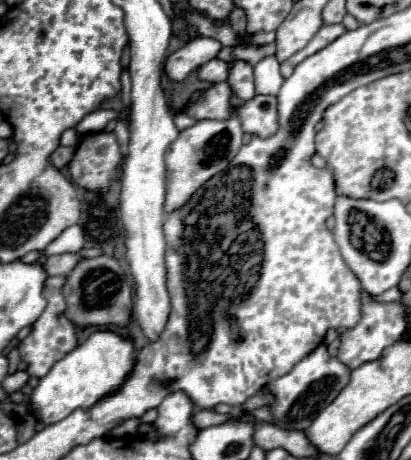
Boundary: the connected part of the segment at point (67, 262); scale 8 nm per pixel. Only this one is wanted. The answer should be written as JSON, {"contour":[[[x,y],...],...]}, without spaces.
{"contour":[[[64,253],[64,255],[52,255],[46,259],[46,271],[48,275],[68,275],[76,263],[84,259],[80,253]]]}

